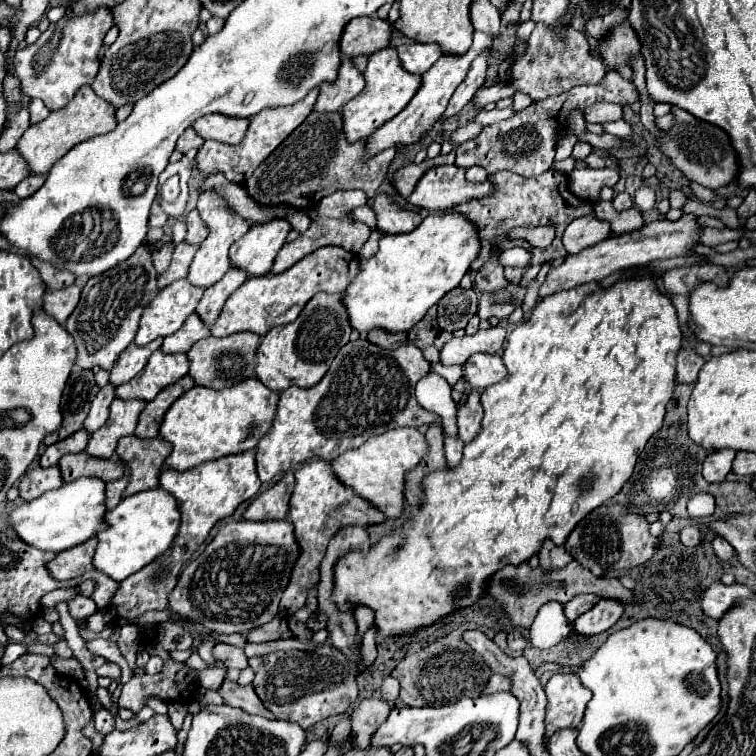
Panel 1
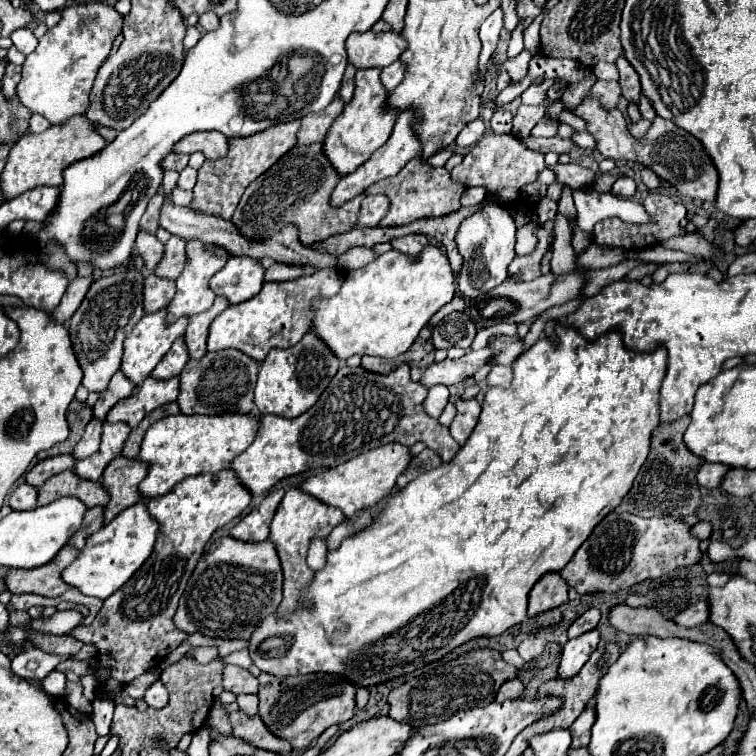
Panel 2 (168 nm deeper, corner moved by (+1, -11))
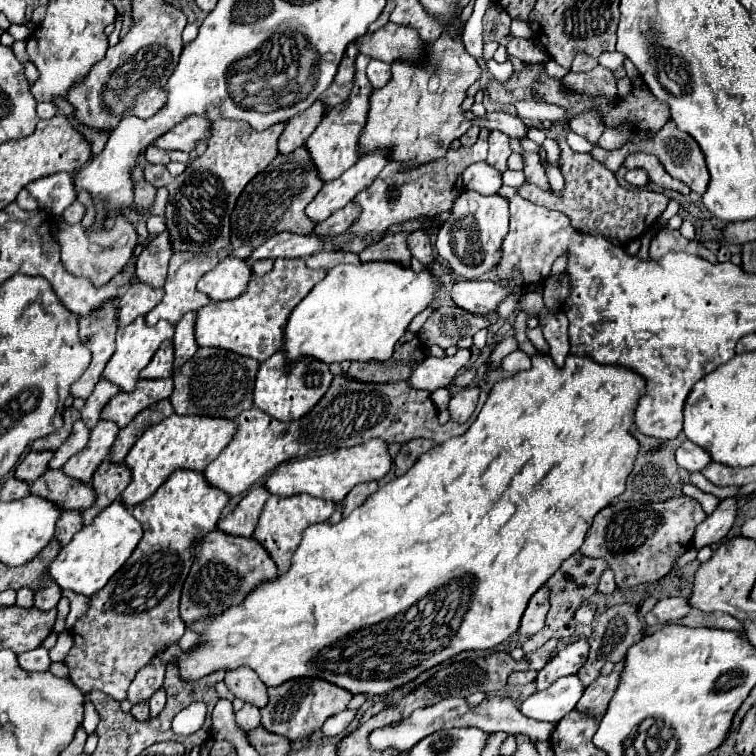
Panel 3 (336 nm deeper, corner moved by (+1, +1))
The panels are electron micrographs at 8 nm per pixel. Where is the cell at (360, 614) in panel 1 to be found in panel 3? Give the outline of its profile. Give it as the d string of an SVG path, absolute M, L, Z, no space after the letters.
M288 680L288 684L270 688L268 698L268 706L262 710L262 728L288 740L304 740L308 734L320 730L330 716L346 710L352 696L344 688L326 684L324 680Z

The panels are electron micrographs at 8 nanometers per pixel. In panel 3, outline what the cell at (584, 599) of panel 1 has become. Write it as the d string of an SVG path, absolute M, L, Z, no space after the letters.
M584 604L584 606L576 612L576 622L584 624L584 626L590 626L592 620L594 620L594 614L596 614L596 604Z

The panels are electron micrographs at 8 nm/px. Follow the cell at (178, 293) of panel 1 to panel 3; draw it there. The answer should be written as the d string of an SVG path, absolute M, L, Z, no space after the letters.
M140 316L138 320L134 320L130 326L124 326L124 328L118 328L116 332L116 350L112 354L112 358L108 360L104 372L102 372L102 378L112 382L114 386L120 388L120 392L132 392L136 382L138 382L138 374L142 368L148 366L148 362L152 360L156 348L168 340L170 336L174 334L174 326L172 324L166 324L166 322L158 322L156 326L146 326L144 324L144 318Z

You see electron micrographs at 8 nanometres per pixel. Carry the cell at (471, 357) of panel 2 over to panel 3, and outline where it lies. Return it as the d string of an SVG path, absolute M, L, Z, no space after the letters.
M460 348L454 356L446 358L430 356L418 364L418 368L408 378L408 384L416 390L426 390L426 392L446 388L452 382L452 378L458 374L458 370L466 366L468 360L470 360L468 348Z

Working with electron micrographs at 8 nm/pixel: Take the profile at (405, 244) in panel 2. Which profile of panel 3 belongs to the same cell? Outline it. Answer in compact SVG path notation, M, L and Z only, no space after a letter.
M416 230L408 236L408 250L412 254L412 258L424 262L424 264L432 264L434 262L434 252L432 252L432 244L426 232Z

